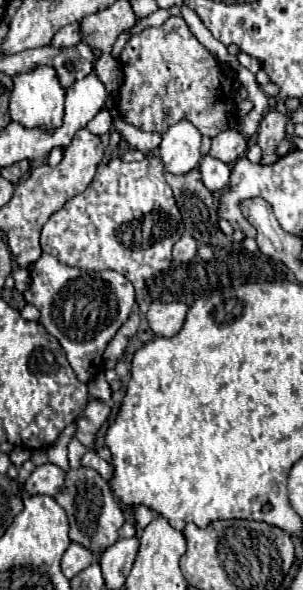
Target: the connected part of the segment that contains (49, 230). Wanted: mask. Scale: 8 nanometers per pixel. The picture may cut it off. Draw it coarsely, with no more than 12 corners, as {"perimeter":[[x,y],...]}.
{"perimeter":[[161,160],[99,164],[41,248],[137,290],[183,222]]}

